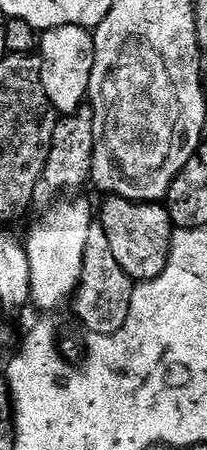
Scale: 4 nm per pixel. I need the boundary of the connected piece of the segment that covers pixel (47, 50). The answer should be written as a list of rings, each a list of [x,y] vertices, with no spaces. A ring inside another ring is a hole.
[[[65,25],[46,31],[42,35],[41,57],[44,63],[44,86],[60,115],[77,113],[88,99],[93,70],[97,68],[97,40],[84,26]]]

